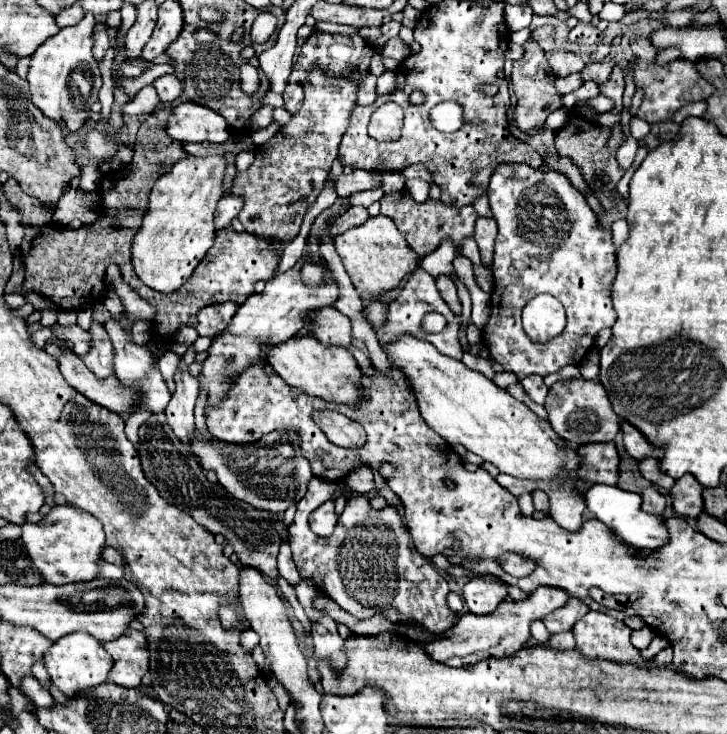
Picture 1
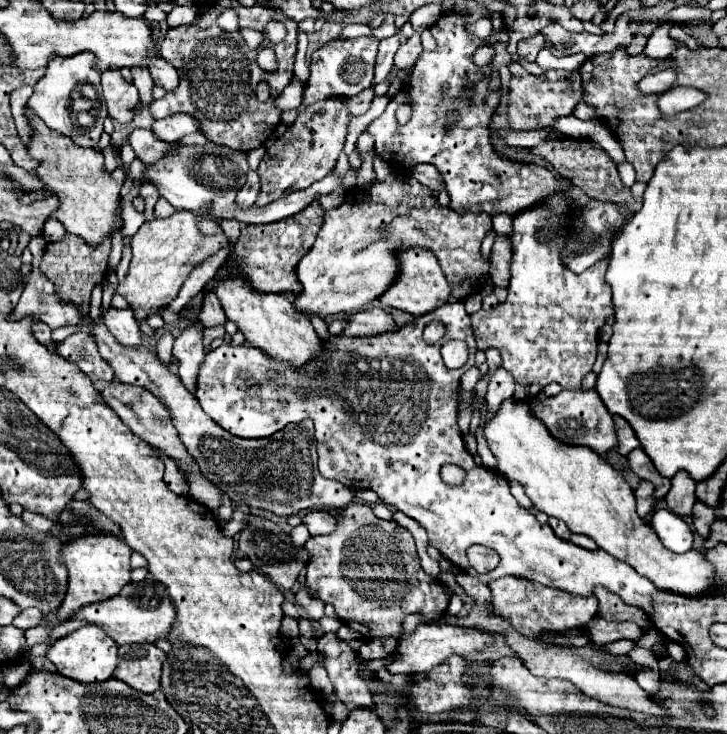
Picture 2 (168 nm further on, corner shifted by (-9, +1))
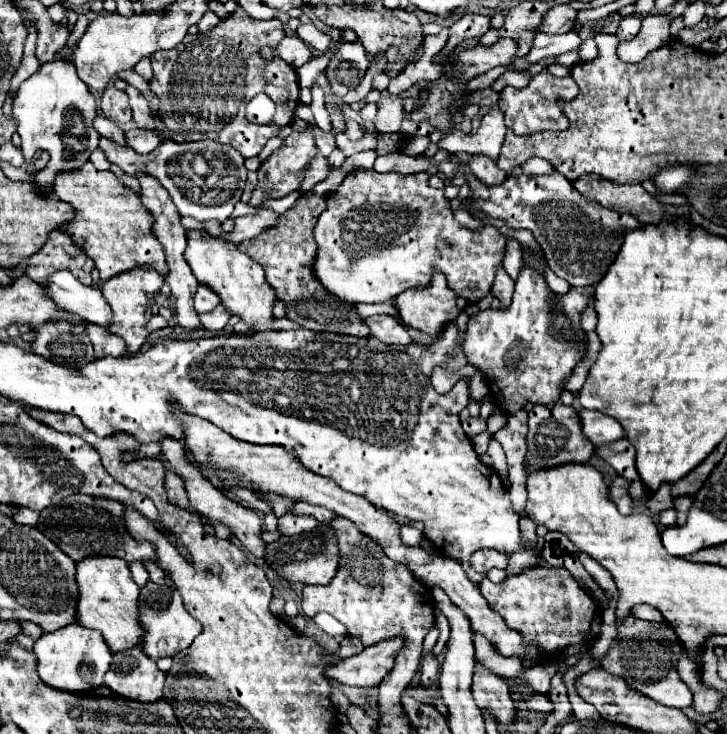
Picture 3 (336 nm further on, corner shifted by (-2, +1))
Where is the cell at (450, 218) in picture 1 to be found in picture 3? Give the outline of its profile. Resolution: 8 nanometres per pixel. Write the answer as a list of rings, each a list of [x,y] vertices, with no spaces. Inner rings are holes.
[[[358,170],[356,174],[346,176],[338,190],[326,198],[328,206],[320,214],[314,228],[318,250],[312,266],[314,276],[318,282],[322,282],[326,292],[348,304],[386,302],[406,288],[426,286],[430,282],[432,268],[438,268],[446,276],[448,288],[454,290],[456,296],[468,302],[478,302],[488,294],[494,280],[494,268],[504,256],[504,236],[490,224],[486,224],[480,232],[462,228],[454,220],[444,192],[430,188],[428,178],[428,172],[404,176],[396,172],[378,174],[376,170]]]

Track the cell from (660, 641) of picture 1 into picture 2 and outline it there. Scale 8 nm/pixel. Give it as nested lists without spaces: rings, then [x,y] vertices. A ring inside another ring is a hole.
[[[617,640],[613,644],[607,644],[607,646],[597,646],[601,652],[609,652],[609,654],[615,654],[615,656],[621,656],[621,654],[627,654],[635,644],[631,640]]]

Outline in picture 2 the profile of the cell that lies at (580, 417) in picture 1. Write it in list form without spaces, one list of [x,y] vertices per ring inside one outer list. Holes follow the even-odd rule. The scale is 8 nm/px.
[[[561,390],[557,396],[547,400],[533,400],[531,408],[535,416],[545,424],[549,434],[571,446],[587,446],[597,454],[605,454],[609,448],[617,444],[617,436],[613,434],[613,416],[605,410],[599,394],[595,390]]]

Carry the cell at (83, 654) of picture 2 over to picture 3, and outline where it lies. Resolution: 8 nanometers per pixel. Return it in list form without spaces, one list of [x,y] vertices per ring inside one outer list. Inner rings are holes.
[[[80,624],[64,626],[56,632],[42,634],[32,650],[38,658],[38,674],[40,678],[54,688],[68,692],[82,692],[102,686],[102,678],[112,664],[112,652],[106,646],[106,640],[98,630],[84,628]]]

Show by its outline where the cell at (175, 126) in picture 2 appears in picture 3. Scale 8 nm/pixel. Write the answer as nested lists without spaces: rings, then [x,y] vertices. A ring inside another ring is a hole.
[[[142,128],[128,130],[126,140],[128,140],[128,146],[140,154],[148,154],[162,142],[160,134],[156,130],[142,130]]]

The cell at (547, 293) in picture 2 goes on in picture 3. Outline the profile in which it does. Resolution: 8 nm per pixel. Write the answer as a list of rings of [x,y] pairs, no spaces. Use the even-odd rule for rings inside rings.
[[[522,264],[510,306],[506,310],[488,308],[468,320],[464,338],[466,358],[490,380],[492,398],[502,406],[502,412],[512,414],[520,410],[526,402],[550,404],[560,400],[560,394],[564,392],[564,382],[570,378],[574,366],[584,356],[588,344],[586,332],[580,326],[580,318],[592,296],[592,286],[570,288],[566,294],[556,294],[548,288],[538,270]],[[554,308],[560,308],[562,316],[570,322],[570,330],[574,336],[550,334],[552,320],[558,316]]]

